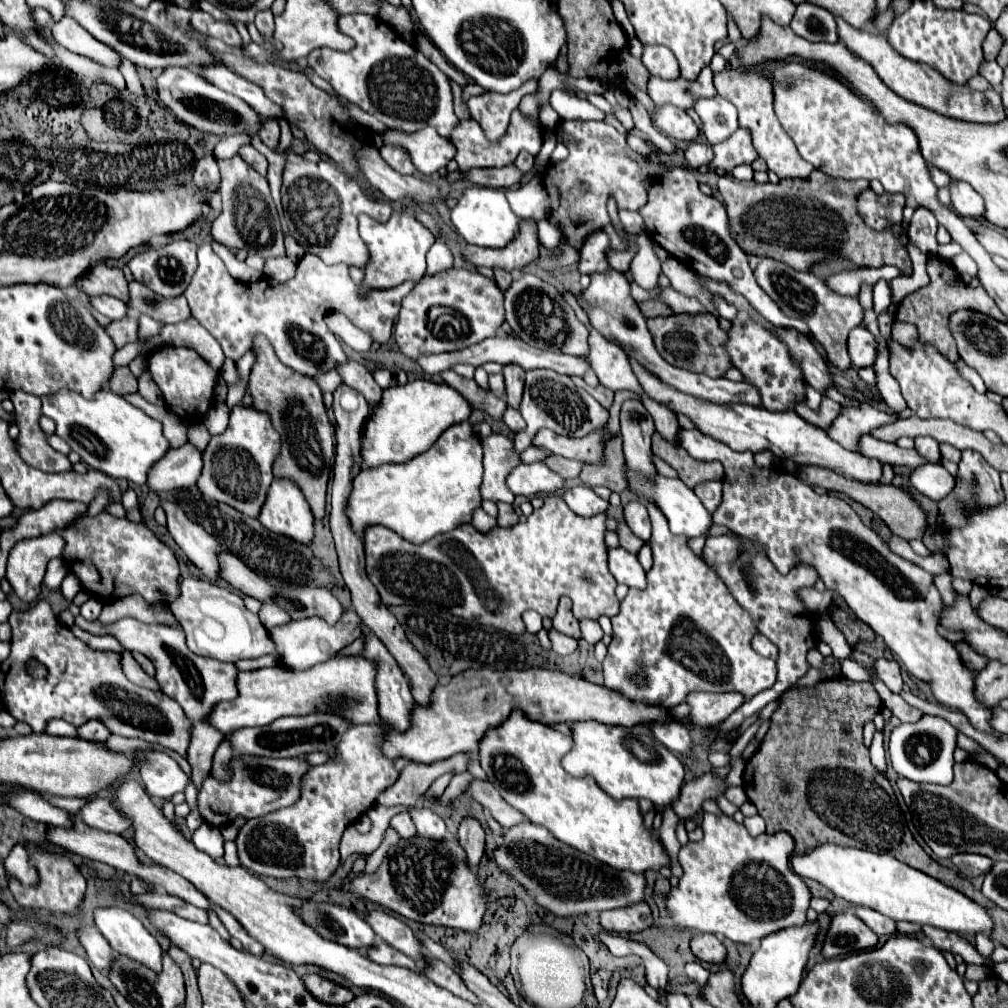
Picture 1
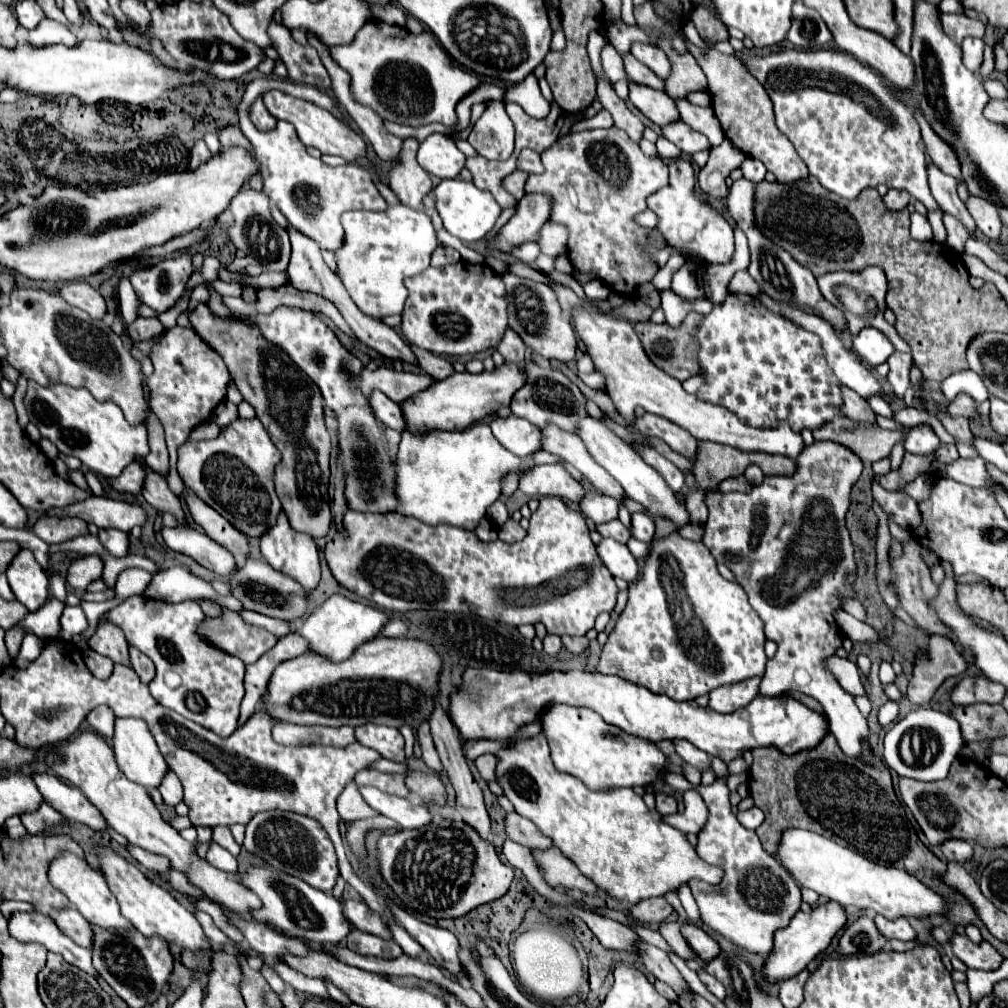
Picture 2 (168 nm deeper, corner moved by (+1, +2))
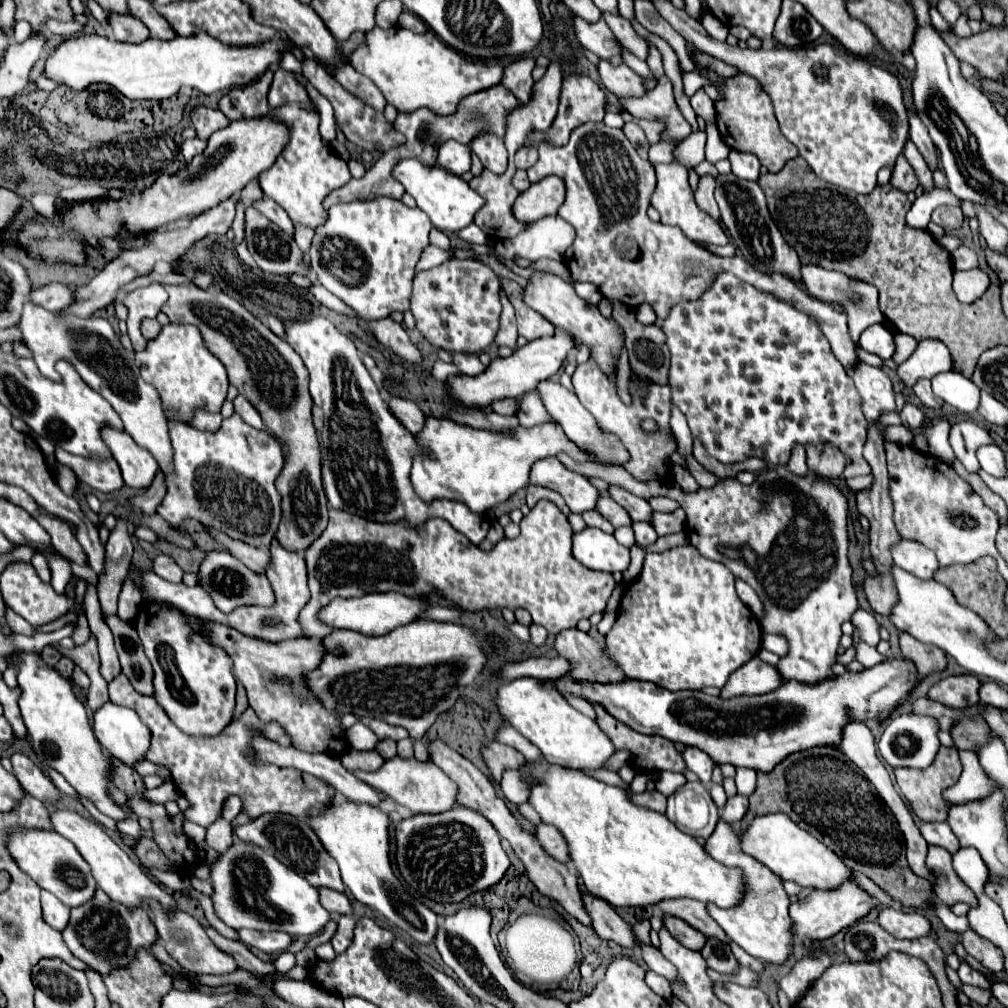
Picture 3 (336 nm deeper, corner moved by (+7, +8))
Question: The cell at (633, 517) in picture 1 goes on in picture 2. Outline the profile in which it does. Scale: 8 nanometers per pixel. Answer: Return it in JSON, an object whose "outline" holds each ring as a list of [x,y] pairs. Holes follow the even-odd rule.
{"outline":[[[633,513],[631,515],[631,535],[639,541],[651,543],[653,535],[655,535],[655,523],[649,515],[645,513]]]}

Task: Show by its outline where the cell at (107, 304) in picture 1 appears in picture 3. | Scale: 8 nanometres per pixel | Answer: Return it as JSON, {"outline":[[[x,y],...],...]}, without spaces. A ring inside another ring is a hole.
{"outline":[[[51,283],[39,289],[31,291],[31,301],[35,301],[35,305],[57,313],[59,309],[65,309],[67,305],[71,305],[75,287],[73,285],[61,285],[61,283]]]}

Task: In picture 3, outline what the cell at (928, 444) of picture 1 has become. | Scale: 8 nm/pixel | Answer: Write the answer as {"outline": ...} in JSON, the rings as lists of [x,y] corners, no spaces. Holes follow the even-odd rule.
{"outline":[[[905,403],[903,409],[901,409],[901,421],[907,429],[915,429],[915,427],[921,427],[923,425],[923,419],[925,419],[925,413],[913,405],[913,403]]]}

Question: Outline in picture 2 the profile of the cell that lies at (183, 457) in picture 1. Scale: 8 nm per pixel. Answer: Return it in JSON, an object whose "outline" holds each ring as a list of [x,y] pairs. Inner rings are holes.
{"outline":[[[133,461],[131,465],[125,467],[125,471],[117,479],[109,479],[109,483],[119,491],[127,491],[127,493],[137,495],[145,483],[145,475],[147,475],[147,467]]]}

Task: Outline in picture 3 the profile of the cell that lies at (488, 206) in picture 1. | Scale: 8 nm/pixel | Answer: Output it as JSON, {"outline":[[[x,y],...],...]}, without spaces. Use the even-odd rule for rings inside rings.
{"outline":[[[403,159],[393,167],[393,177],[405,187],[405,193],[409,193],[417,201],[417,207],[429,215],[433,227],[441,231],[459,231],[471,225],[475,213],[485,205],[483,197],[477,195],[469,187],[469,183],[439,165],[427,167],[415,159]]]}

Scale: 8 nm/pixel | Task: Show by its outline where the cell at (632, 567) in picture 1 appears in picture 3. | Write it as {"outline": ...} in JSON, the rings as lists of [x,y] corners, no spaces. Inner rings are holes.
{"outline":[[[585,527],[583,531],[573,533],[571,551],[573,557],[589,569],[615,573],[629,567],[629,549],[597,527]]]}

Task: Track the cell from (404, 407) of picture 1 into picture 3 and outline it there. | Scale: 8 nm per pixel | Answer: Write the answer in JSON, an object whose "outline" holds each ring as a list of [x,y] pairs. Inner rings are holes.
{"outline":[[[555,329],[555,335],[529,341],[525,347],[517,349],[507,359],[503,359],[503,357],[493,359],[491,365],[477,377],[465,377],[465,375],[449,377],[447,379],[449,381],[449,395],[453,399],[461,401],[465,407],[473,407],[473,405],[483,407],[483,405],[491,405],[491,401],[505,399],[505,397],[517,399],[517,397],[521,397],[521,395],[525,395],[529,391],[535,391],[539,381],[553,377],[575,345],[577,345],[575,337],[571,337],[567,331]]]}

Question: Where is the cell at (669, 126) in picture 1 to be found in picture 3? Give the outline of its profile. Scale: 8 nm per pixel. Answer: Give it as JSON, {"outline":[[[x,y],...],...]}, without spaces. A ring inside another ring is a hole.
{"outline":[[[601,59],[597,65],[597,71],[599,71],[601,83],[617,97],[639,97],[645,93],[641,77],[625,63],[613,67],[607,59]]]}

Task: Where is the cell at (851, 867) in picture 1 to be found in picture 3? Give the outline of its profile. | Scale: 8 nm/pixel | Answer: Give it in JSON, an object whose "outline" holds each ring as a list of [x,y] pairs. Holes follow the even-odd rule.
{"outline":[[[773,813],[773,815],[761,815],[751,821],[751,825],[743,831],[739,829],[739,845],[741,851],[769,867],[773,873],[777,873],[783,881],[795,881],[801,887],[811,889],[835,889],[843,881],[851,879],[851,869],[821,841],[811,837],[807,831],[797,827],[787,815]]]}

